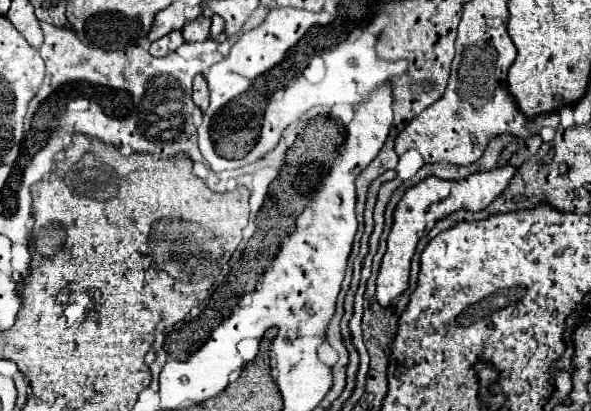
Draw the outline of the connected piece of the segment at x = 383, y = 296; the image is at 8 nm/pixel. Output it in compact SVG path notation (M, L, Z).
M506 165L506 167L496 167L492 171L478 171L472 173L464 179L436 179L428 177L414 187L410 187L404 197L398 201L394 209L394 225L388 235L388 249L382 257L382 265L378 271L376 279L376 299L380 305L390 305L400 293L408 289L408 275L410 275L410 259L414 255L416 243L434 227L438 219L442 219L448 213L454 213L458 209L470 209L470 211L480 211L488 207L510 183L514 177L516 169Z

